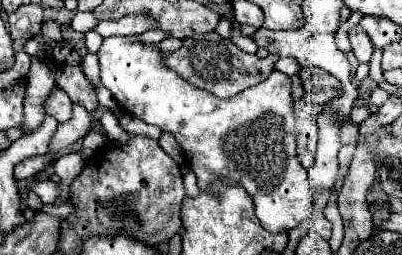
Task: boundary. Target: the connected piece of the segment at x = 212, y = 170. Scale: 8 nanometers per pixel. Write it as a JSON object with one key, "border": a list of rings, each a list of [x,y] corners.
{"border":[[[107,37],[99,49],[103,85],[113,93],[121,109],[133,113],[149,125],[157,125],[161,131],[169,131],[179,141],[201,191],[217,193],[211,189],[211,183],[215,181],[225,181],[231,185],[237,183],[245,187],[245,191],[251,195],[257,209],[257,217],[269,233],[283,233],[301,225],[311,213],[311,185],[307,171],[297,159],[291,77],[281,71],[273,71],[259,85],[245,89],[231,99],[219,99],[213,93],[197,89],[195,85],[191,87],[191,83],[179,77],[173,69],[159,65],[165,61],[167,55],[171,53],[159,51],[155,43],[145,45],[133,37]]]}

